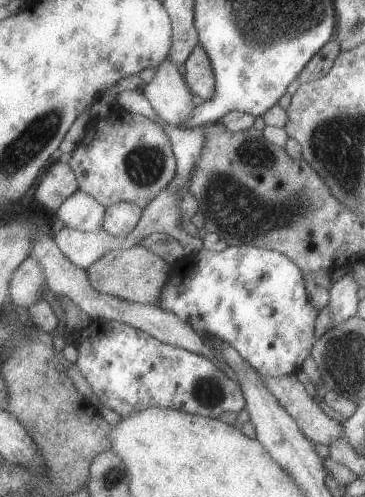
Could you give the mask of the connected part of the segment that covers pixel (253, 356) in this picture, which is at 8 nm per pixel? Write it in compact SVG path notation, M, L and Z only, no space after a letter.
M240 244L215 252L202 247L199 252L184 255L170 266L156 304L187 323L201 338L208 336L215 342L231 345L259 375L295 374L303 359L310 356L313 322L319 312L307 298L302 273L290 258L273 249Z

